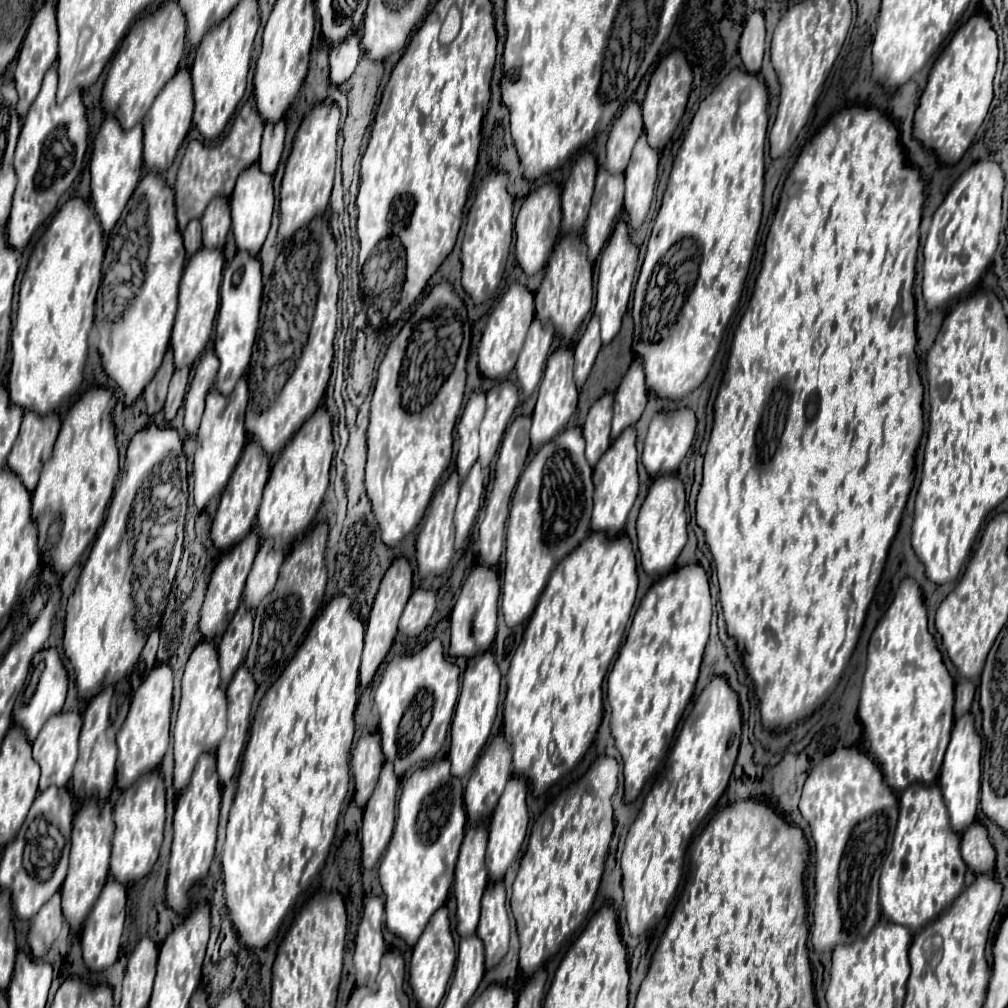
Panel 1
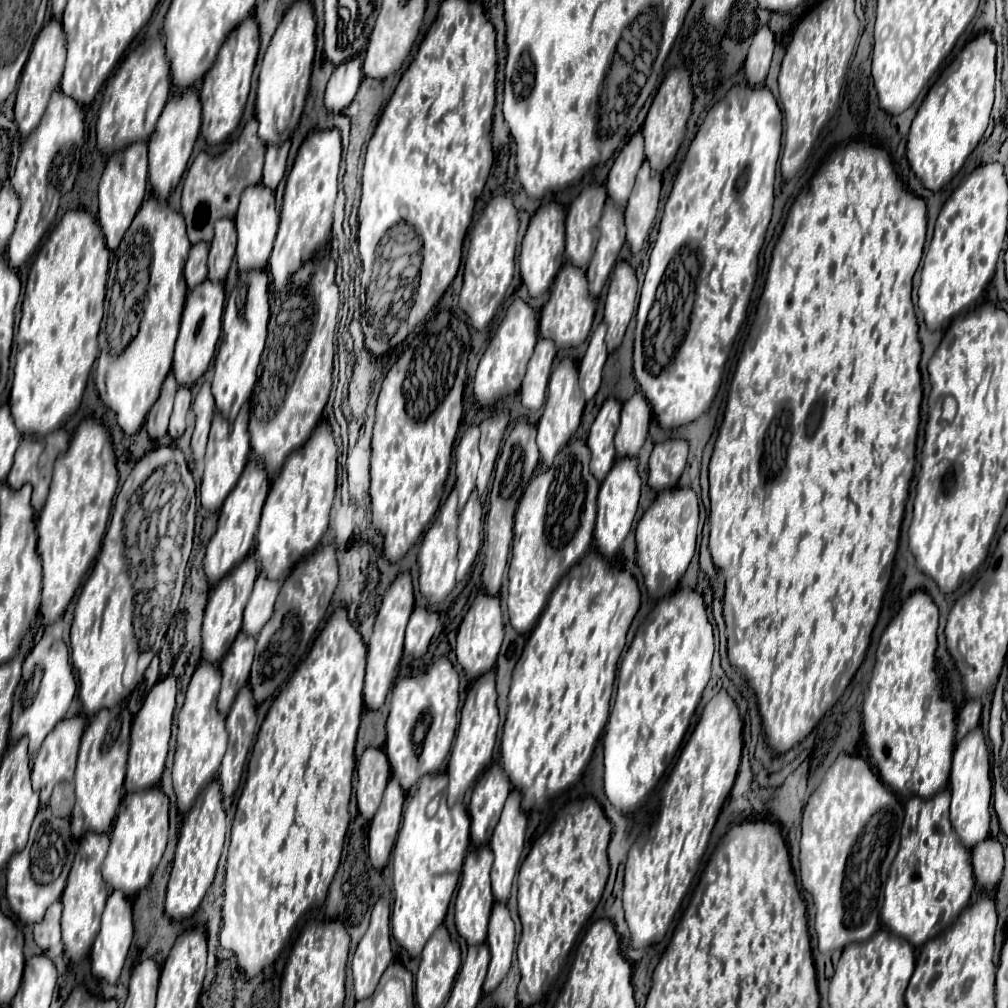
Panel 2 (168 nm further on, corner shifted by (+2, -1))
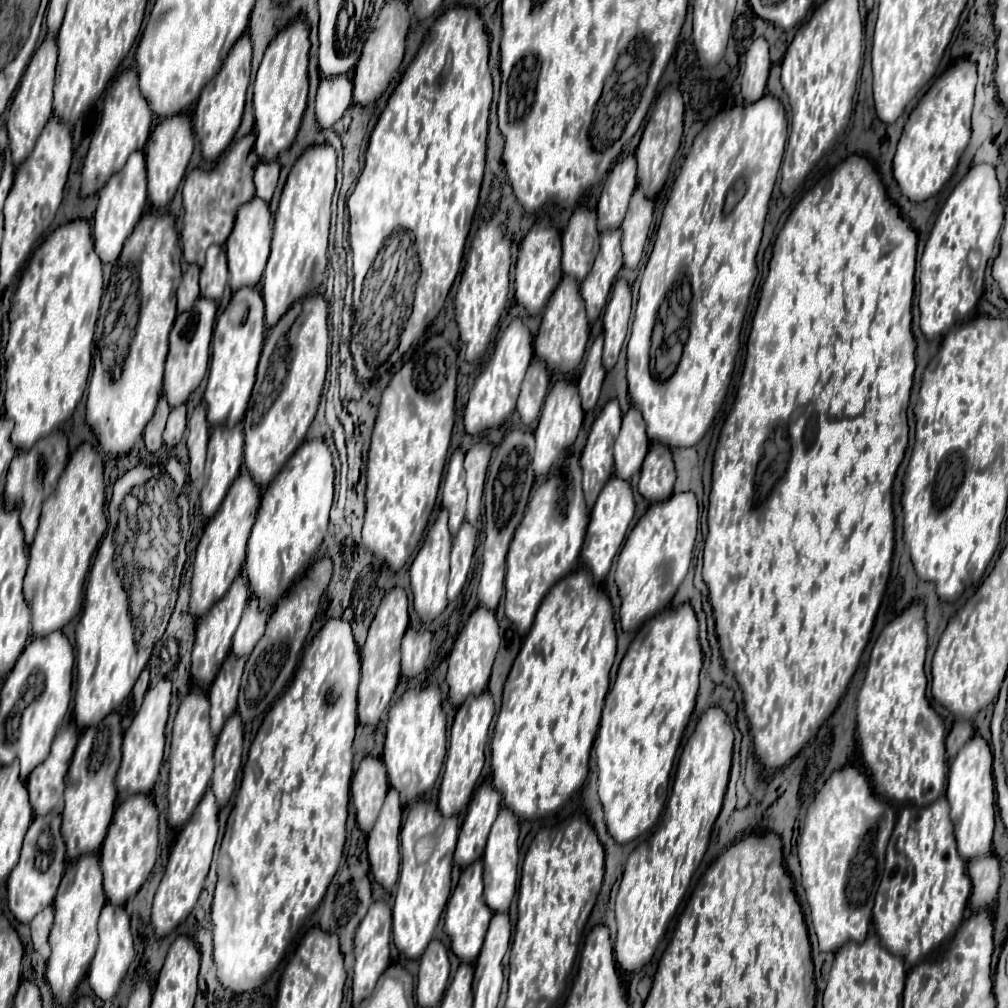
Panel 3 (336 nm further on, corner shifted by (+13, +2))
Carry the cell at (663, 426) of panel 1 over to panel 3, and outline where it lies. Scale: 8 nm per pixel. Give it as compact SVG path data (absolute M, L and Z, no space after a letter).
M660 444L650 446L640 472L640 484L638 484L640 494L650 502L664 502L672 496L674 480L676 470L670 448Z

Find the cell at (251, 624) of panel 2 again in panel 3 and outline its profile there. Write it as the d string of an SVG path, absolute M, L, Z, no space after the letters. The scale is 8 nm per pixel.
M250 598L246 612L242 616L242 622L234 634L232 642L232 654L240 658L248 658L252 654L252 648L258 644L260 636L264 636L268 612L258 608L258 600Z

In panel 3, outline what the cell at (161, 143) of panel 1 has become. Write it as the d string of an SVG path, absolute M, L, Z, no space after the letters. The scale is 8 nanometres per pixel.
M186 114L160 120L158 126L152 130L150 140L144 148L144 154L146 154L146 170L148 170L148 198L156 210L162 210L172 202L186 174L192 150L194 150L194 130Z

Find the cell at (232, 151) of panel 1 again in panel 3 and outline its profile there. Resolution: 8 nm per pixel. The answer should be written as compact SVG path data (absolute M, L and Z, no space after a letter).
M250 132L248 136L238 140L228 150L226 158L212 172L192 170L186 176L184 190L182 190L182 198L184 198L182 252L184 252L184 260L188 264L202 266L206 250L212 244L216 244L218 240L228 240L228 236L234 228L238 208L254 198L252 176L254 176L256 164L260 162L260 158L256 156L256 150L254 150L254 140L256 140L256 136L254 136L254 132Z

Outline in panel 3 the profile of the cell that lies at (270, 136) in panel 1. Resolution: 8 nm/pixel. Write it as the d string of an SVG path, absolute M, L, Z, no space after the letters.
M262 162L256 166L254 174L254 184L256 184L256 196L262 198L264 202L270 202L278 184L280 176L280 164L278 162Z

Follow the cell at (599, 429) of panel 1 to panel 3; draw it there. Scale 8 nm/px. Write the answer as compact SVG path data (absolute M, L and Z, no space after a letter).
M610 400L590 430L586 448L580 458L588 508L592 508L592 504L596 504L596 496L600 494L600 490L604 488L604 484L610 480L610 476L614 472L612 444L620 432L620 420L622 420L620 404L618 404L618 400Z

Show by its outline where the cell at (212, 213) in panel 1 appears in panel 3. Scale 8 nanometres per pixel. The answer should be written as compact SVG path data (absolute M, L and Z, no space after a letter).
M212 246L206 256L206 264L200 274L200 296L220 302L224 288L228 284L226 252L220 246Z

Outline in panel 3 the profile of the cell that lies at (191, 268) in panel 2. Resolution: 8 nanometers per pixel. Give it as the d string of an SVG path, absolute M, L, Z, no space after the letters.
M196 264L188 266L188 270L184 272L178 288L178 312L186 312L198 300L198 276L200 268Z

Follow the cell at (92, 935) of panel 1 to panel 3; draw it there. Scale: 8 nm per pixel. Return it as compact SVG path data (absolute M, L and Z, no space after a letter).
M106 904L100 914L98 932L100 932L100 944L98 944L96 956L90 964L88 982L100 1000L112 1000L118 994L120 984L124 982L128 968L134 960L134 938L132 938L132 930L130 930L128 912L124 908L112 908L112 904Z

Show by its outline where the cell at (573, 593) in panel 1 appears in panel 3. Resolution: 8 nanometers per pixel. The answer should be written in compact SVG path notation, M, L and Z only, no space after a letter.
M580 570L574 572L570 576L566 576L564 580L560 580L556 586L552 586L552 592L548 592L548 596L544 598L544 602L538 608L536 620L522 644L522 650L518 654L518 658L514 660L514 666L508 674L506 686L504 686L504 696L502 696L502 710L500 716L496 720L496 728L494 728L494 738L492 738L491 748L491 768L492 780L496 790L502 794L504 806L510 808L518 818L522 820L534 820L538 816L544 816L552 810L558 810L560 806L564 806L574 792L578 792L588 776L588 758L590 758L590 750L598 732L598 724L600 724L600 714L604 708L604 698L606 692L610 688L610 668L616 656L616 630L614 630L614 620L612 620L612 604L608 600L608 596L602 590L594 590L592 588L592 576L588 570Z

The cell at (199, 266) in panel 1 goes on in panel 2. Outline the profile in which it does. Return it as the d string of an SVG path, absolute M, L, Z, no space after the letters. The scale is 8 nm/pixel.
M205 279L195 289L187 293L187 303L181 317L179 337L175 345L175 357L173 357L173 373L179 385L193 385L207 369L209 361L213 359L219 335L221 335L221 313L225 303L225 291L223 283L211 283L211 279Z

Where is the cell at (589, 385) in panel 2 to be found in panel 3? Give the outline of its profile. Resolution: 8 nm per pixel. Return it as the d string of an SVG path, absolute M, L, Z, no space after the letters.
M598 336L588 352L584 370L580 374L578 380L578 392L582 398L582 408L584 410L592 410L600 398L600 390L602 390L602 382L606 376L606 370L602 366L602 342L604 338Z

